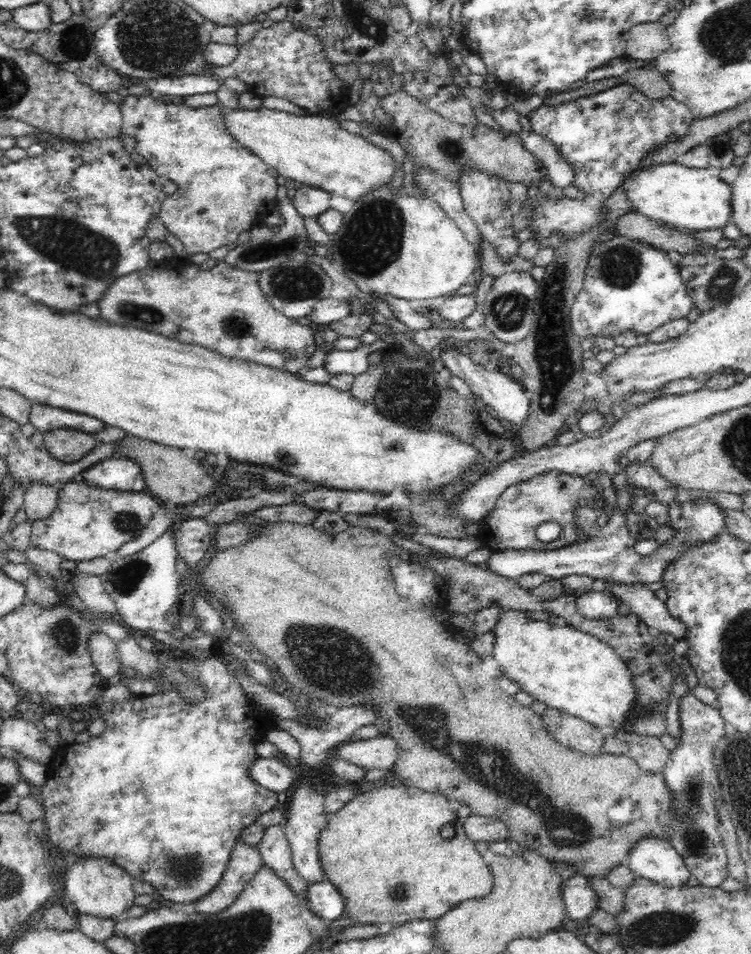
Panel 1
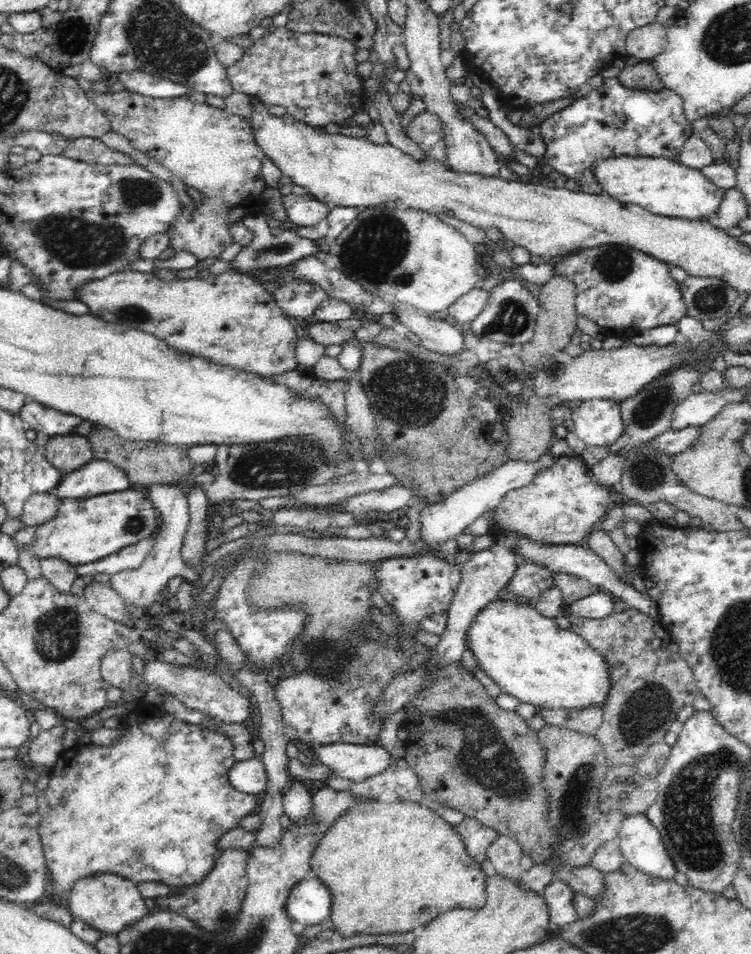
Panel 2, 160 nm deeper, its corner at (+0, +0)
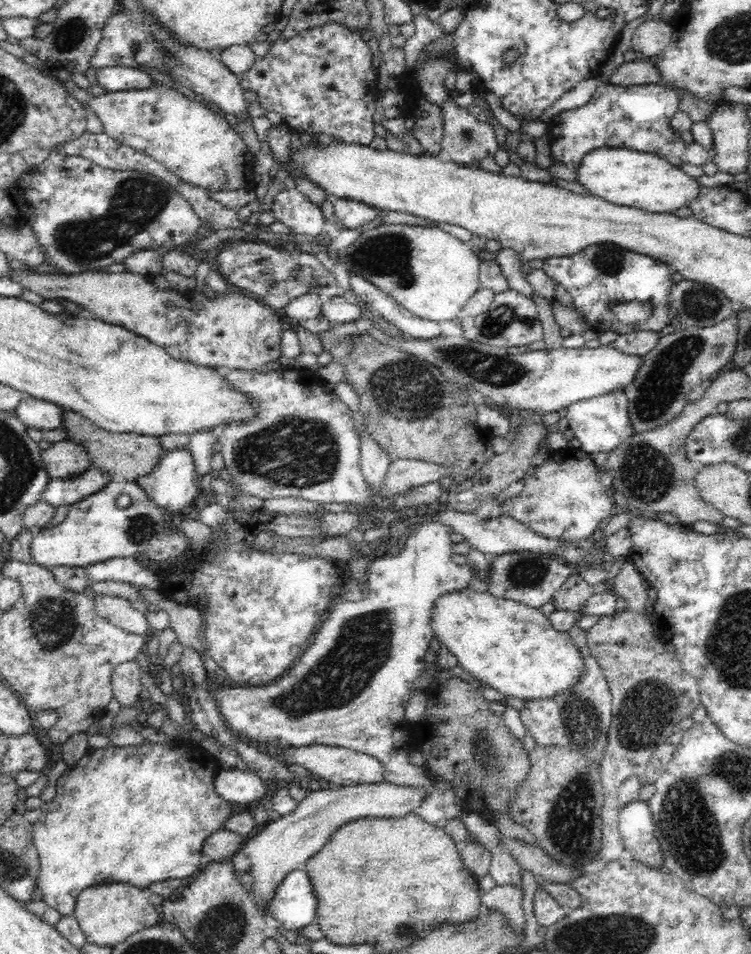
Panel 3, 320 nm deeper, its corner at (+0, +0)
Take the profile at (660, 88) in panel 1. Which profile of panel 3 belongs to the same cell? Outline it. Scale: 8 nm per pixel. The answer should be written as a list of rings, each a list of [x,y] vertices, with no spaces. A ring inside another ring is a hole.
[[[639,57],[638,60],[622,63],[607,82],[625,87],[658,84],[661,74],[653,59]]]

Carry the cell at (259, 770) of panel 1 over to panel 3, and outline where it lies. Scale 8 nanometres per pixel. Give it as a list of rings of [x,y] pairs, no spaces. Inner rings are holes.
[[[222,769],[214,777],[214,788],[226,802],[248,804],[260,800],[265,794],[265,784],[251,770]]]

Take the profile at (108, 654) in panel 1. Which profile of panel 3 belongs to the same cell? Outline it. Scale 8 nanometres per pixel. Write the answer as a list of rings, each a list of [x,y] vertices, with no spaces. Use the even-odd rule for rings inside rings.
[[[136,661],[122,662],[112,670],[113,697],[118,700],[120,706],[138,706],[141,702],[142,692],[142,668]]]

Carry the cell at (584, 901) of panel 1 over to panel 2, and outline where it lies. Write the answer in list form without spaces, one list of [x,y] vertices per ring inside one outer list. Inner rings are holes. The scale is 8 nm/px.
[[[555,879],[545,888],[546,903],[549,905],[551,921],[557,928],[578,920],[575,899],[576,892],[566,883]]]

